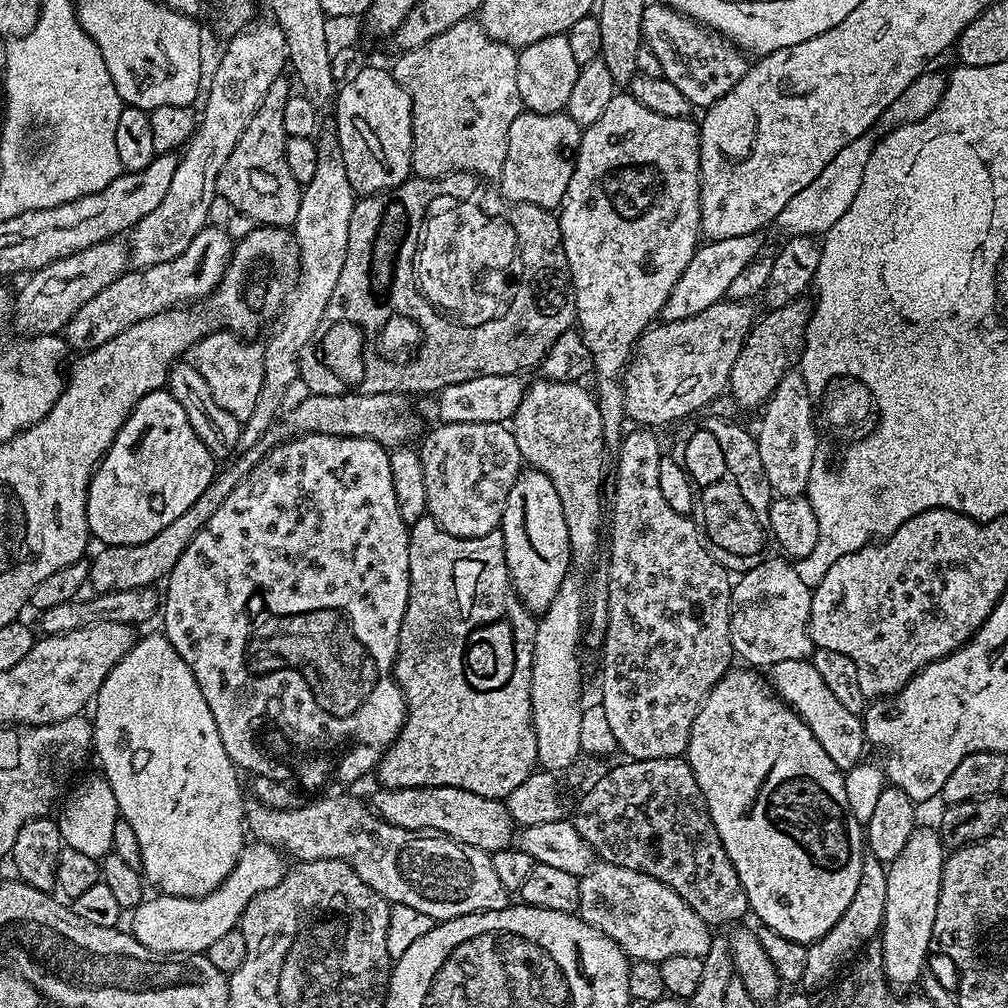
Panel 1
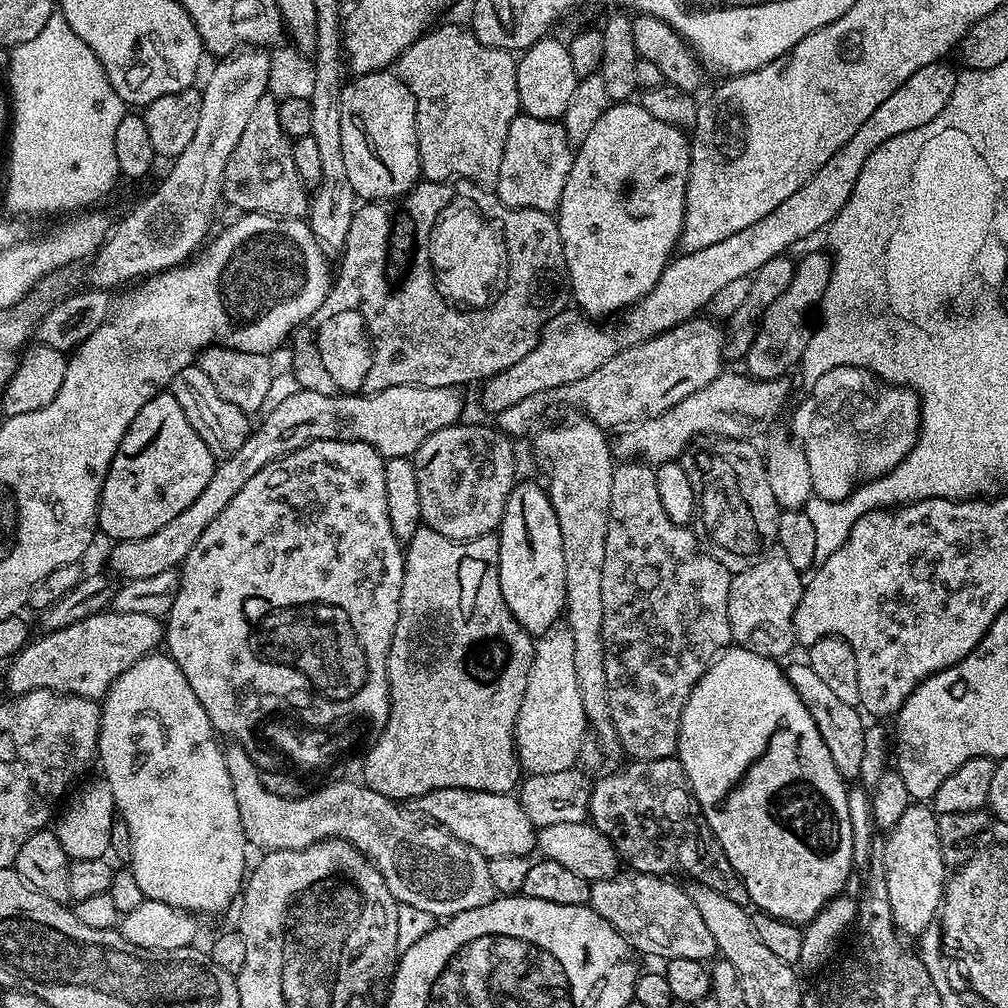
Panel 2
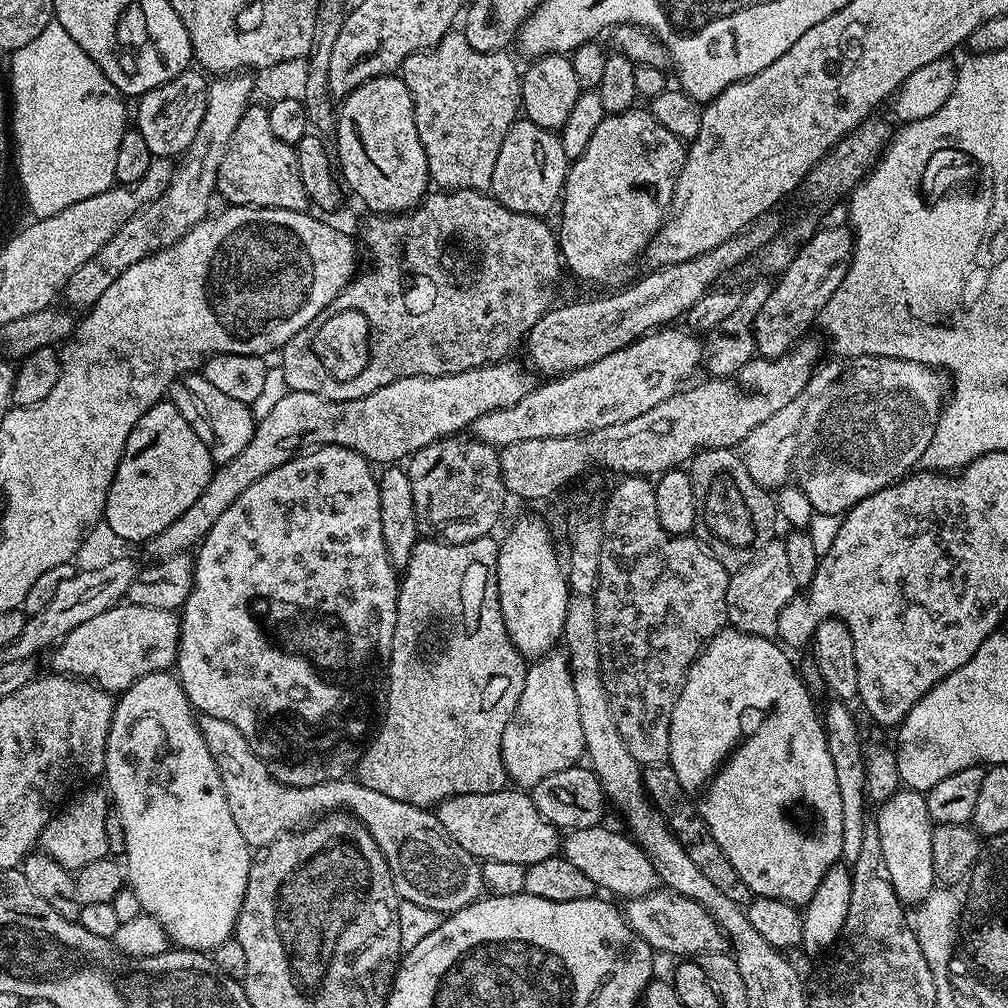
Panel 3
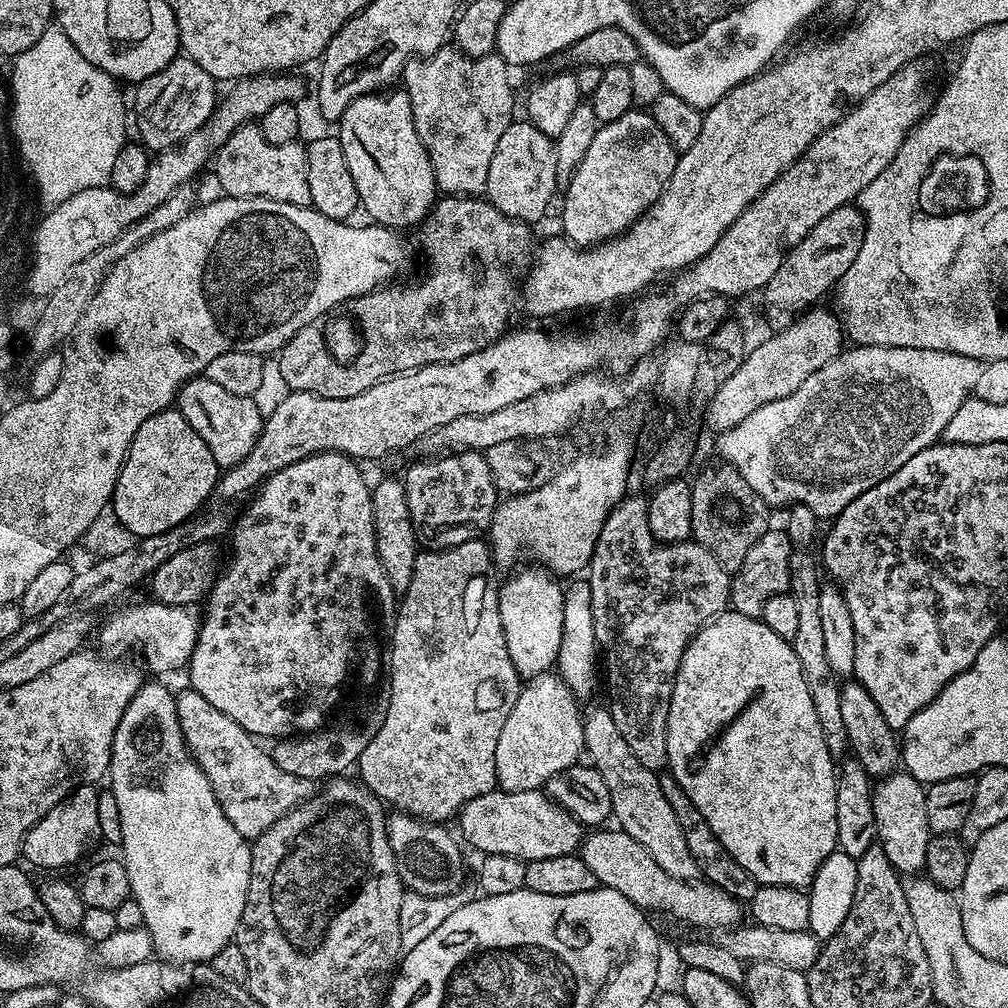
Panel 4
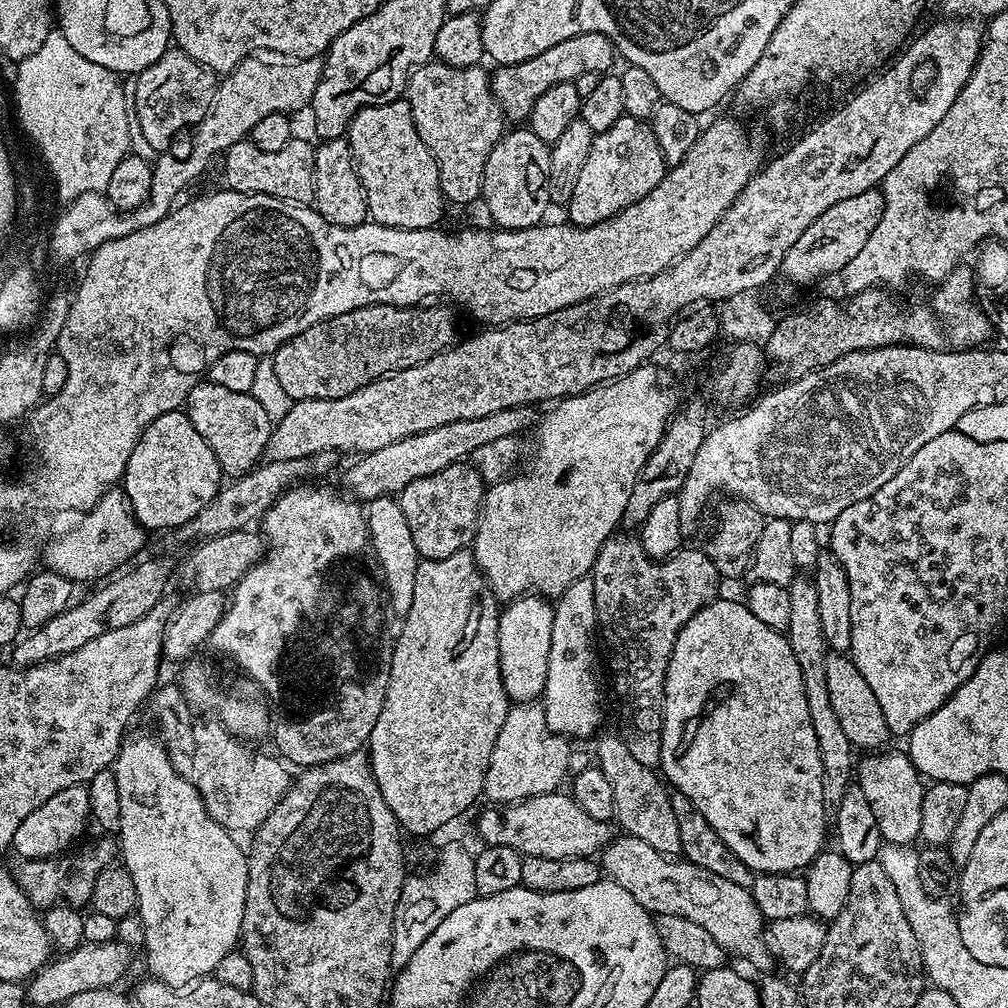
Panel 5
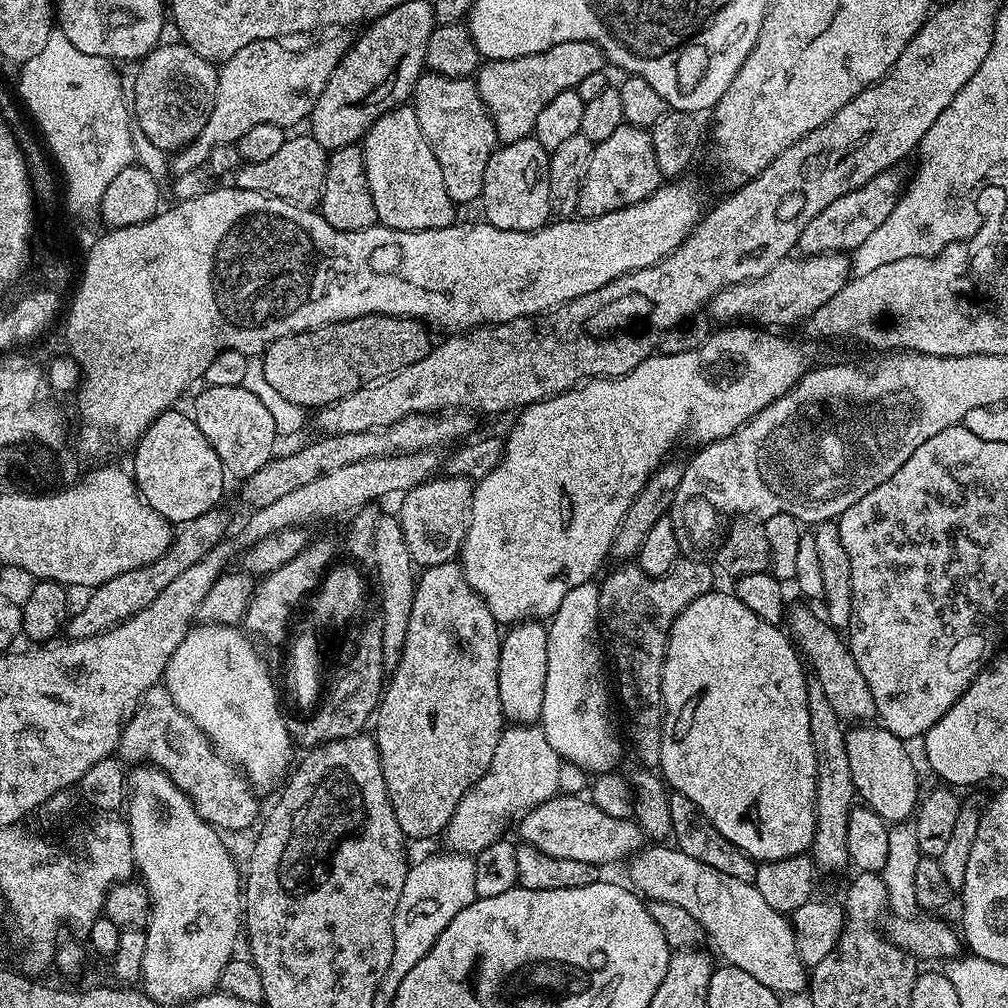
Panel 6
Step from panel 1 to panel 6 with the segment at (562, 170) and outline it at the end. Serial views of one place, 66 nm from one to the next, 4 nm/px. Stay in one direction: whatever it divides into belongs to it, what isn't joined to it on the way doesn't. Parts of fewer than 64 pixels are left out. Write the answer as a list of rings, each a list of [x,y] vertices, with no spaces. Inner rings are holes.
[[[534,138],[500,144],[486,162],[486,178],[482,193],[483,219],[498,230],[534,232],[549,223],[553,215],[550,202],[550,154]]]

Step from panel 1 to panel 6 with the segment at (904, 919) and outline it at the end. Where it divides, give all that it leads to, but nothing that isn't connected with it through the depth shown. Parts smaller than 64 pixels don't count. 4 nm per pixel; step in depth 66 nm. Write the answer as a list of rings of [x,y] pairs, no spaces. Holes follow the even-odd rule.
[[[860,722],[844,733],[856,795],[889,826],[911,821],[922,796],[922,787],[920,788],[920,780],[916,777],[916,764],[908,753],[909,745],[890,734],[890,730],[883,726],[871,728],[872,726],[871,723]]]

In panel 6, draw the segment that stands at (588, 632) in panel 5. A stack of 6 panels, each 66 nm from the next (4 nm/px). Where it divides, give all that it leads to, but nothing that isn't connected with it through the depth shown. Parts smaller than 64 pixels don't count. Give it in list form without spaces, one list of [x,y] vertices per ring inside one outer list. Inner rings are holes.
[[[599,583],[574,586],[574,590],[562,598],[562,606],[558,606],[546,627],[546,694],[542,698],[539,727],[544,729],[546,742],[554,746],[561,761],[576,764],[589,774],[611,772],[620,760],[620,736],[608,713],[608,680],[604,677],[606,656],[602,651]]]

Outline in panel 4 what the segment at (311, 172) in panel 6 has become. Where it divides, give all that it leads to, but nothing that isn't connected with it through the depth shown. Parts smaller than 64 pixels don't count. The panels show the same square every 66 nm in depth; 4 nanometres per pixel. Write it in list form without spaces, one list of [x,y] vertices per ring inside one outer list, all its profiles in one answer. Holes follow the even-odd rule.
[[[255,123],[246,124],[243,128],[236,129],[236,133],[232,137],[219,145],[218,151],[214,156],[214,164],[216,160],[216,180],[224,187],[223,195],[228,198],[255,198],[258,200],[277,200],[283,204],[311,205],[312,199],[310,198],[310,186],[308,185],[308,154],[303,147],[299,148],[298,145],[299,143],[296,142],[291,144],[271,144]]]

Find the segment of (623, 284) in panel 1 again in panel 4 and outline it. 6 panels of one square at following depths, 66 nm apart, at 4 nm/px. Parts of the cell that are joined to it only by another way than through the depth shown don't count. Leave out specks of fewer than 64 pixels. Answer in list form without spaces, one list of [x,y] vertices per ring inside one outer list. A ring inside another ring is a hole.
[[[633,110],[622,114],[622,118],[614,122],[601,124],[598,134],[594,134],[594,142],[590,142],[590,150],[586,150],[586,158],[582,158],[570,186],[563,193],[563,235],[585,250],[619,236],[663,194],[665,186],[670,182],[670,174],[674,174],[677,159],[675,146],[670,138],[666,138],[666,134],[662,134],[662,126],[654,122],[651,111]]]

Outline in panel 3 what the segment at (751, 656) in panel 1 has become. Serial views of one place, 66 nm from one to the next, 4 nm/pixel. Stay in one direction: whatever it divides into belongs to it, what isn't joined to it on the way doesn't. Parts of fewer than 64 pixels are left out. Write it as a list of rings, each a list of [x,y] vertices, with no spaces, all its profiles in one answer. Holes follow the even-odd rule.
[[[772,539],[762,550],[756,553],[745,568],[731,573],[726,586],[727,623],[740,632],[751,636],[776,636],[778,614],[798,594],[794,578],[790,574],[790,565],[786,559],[786,546],[779,539]]]

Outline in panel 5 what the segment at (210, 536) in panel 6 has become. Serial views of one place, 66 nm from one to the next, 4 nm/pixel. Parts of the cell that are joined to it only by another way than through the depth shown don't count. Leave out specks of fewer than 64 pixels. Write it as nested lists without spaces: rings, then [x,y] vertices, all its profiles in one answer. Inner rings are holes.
[[[168,556],[143,560],[141,559],[138,562],[141,564],[134,568],[129,567],[113,575],[107,582],[101,583],[97,587],[101,588],[97,592],[90,593],[85,600],[77,599],[69,604],[67,610],[58,614],[58,618],[50,618],[50,622],[31,629],[23,635],[11,645],[11,663],[17,668],[29,668],[53,660],[62,654],[70,654],[70,650],[78,650],[78,646],[86,646],[86,642],[98,638],[98,634],[106,634],[106,630],[118,630],[118,626],[130,626],[130,622],[138,622],[138,618],[150,614],[150,610],[154,610],[154,606],[161,603],[163,596],[160,595],[163,594],[168,579],[174,576],[174,564],[172,568],[172,560]]]

